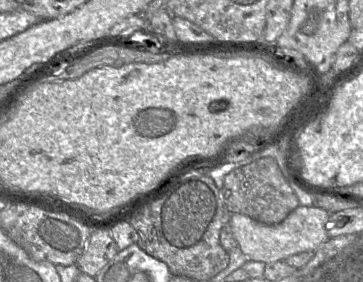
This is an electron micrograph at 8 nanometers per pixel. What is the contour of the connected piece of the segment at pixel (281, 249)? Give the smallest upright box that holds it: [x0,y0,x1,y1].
[229,205,329,263]

